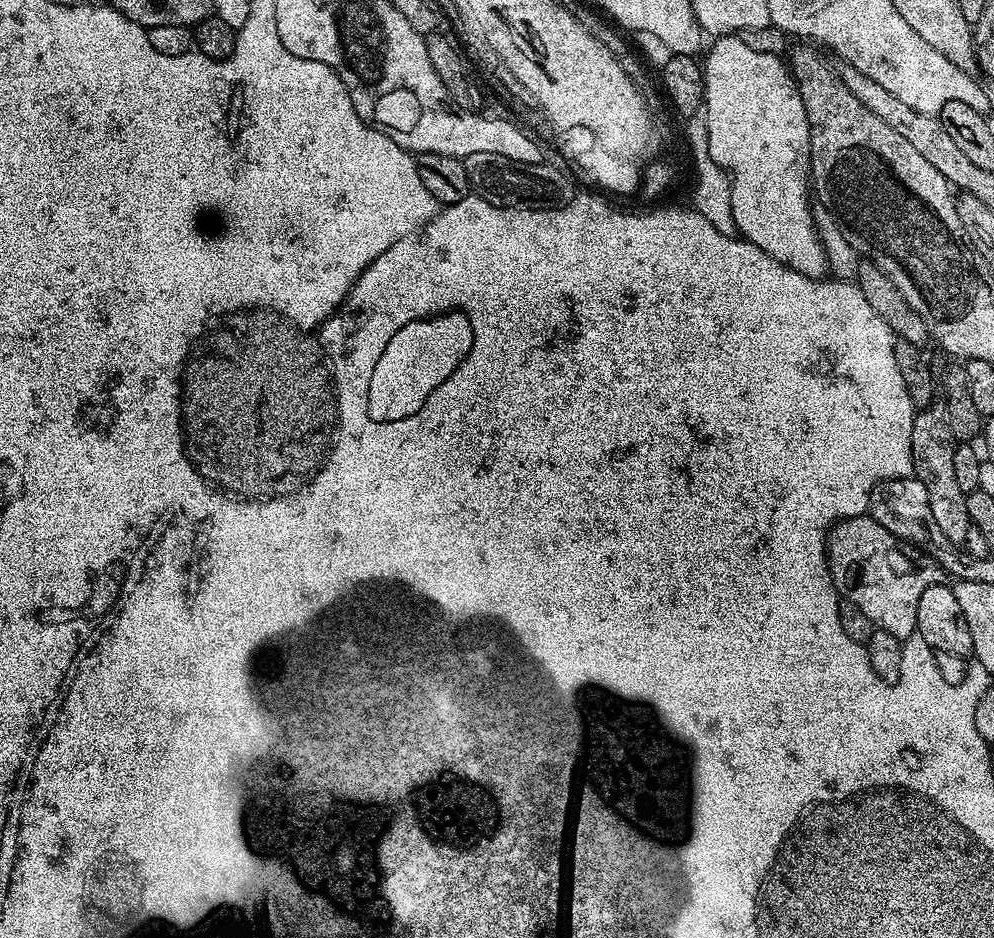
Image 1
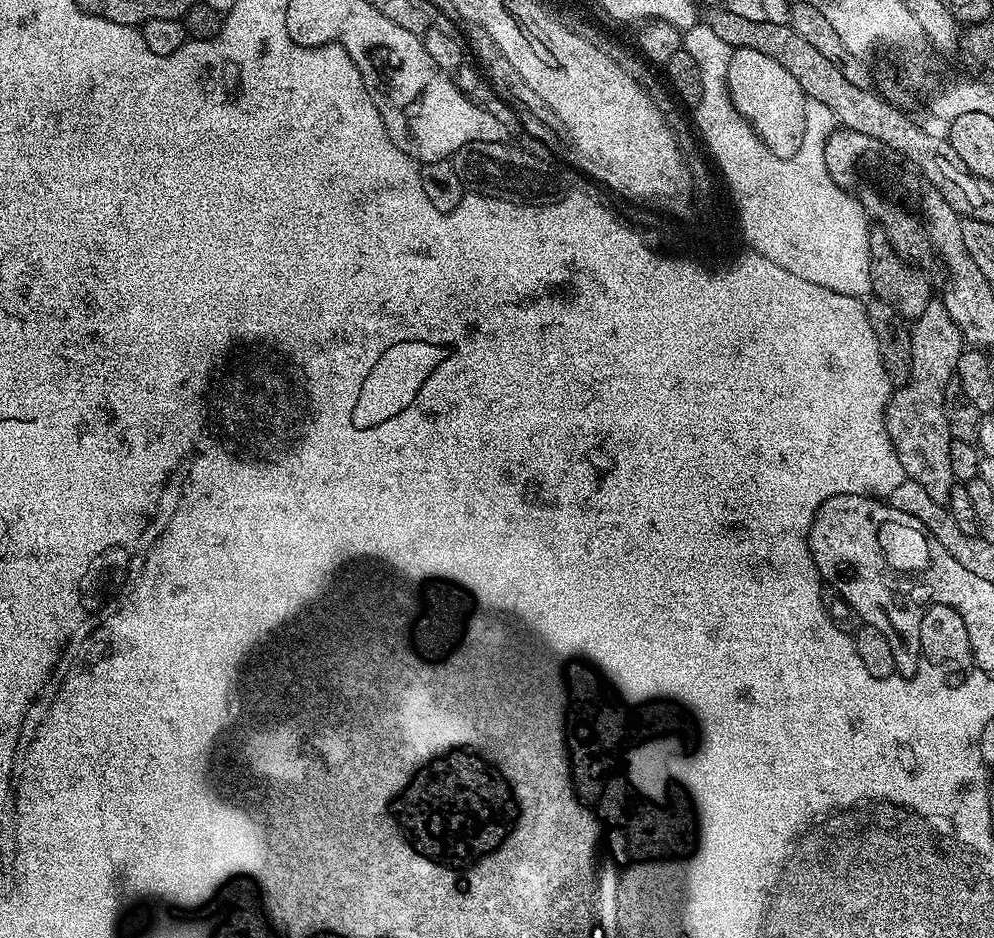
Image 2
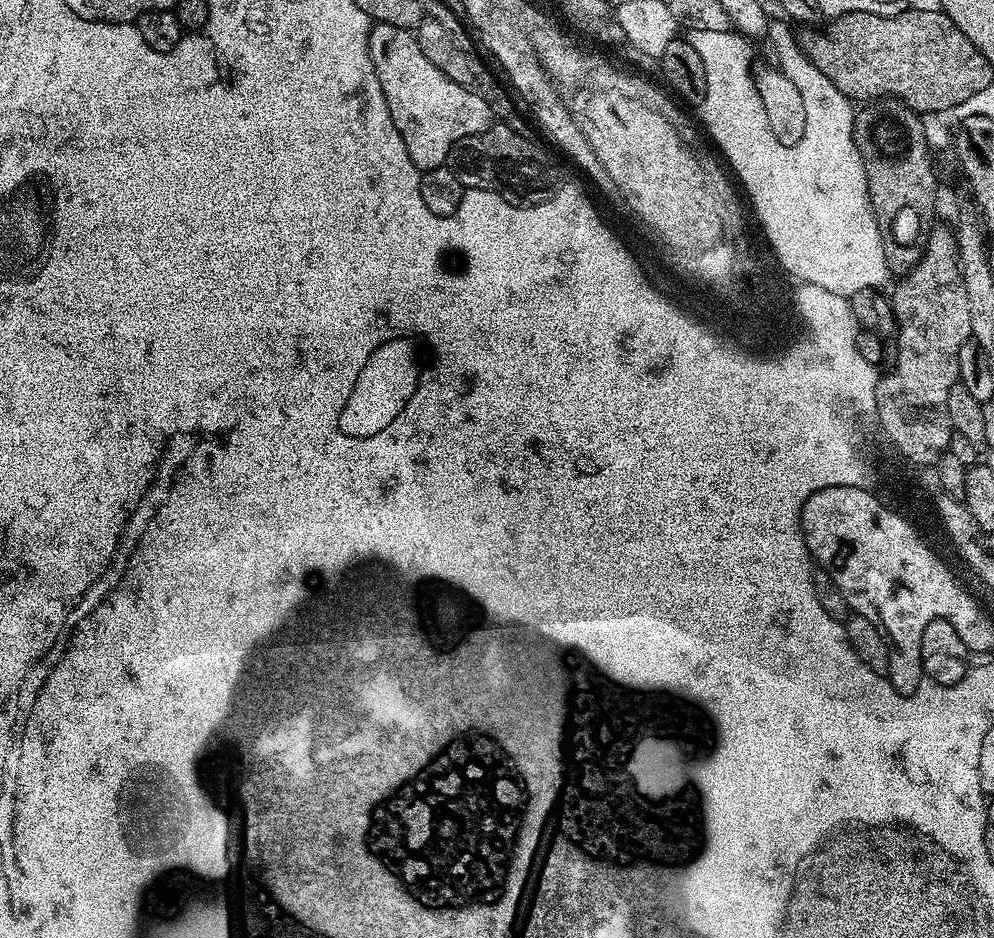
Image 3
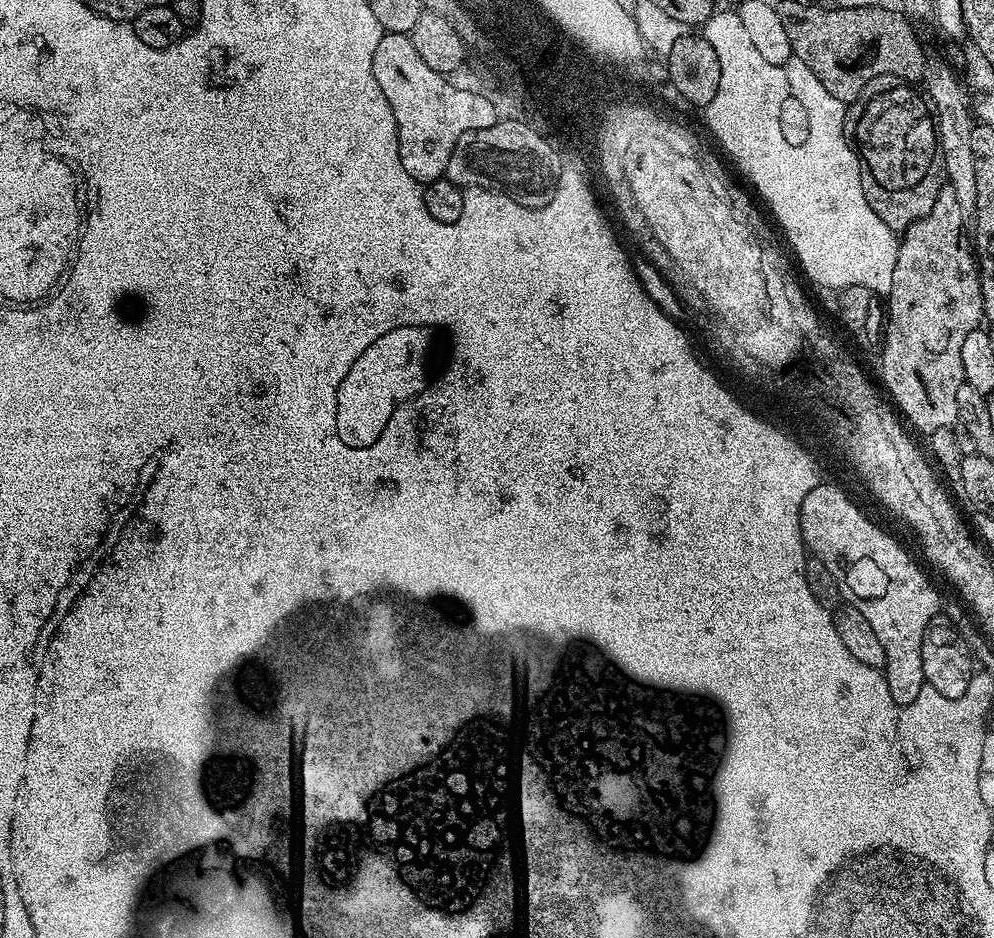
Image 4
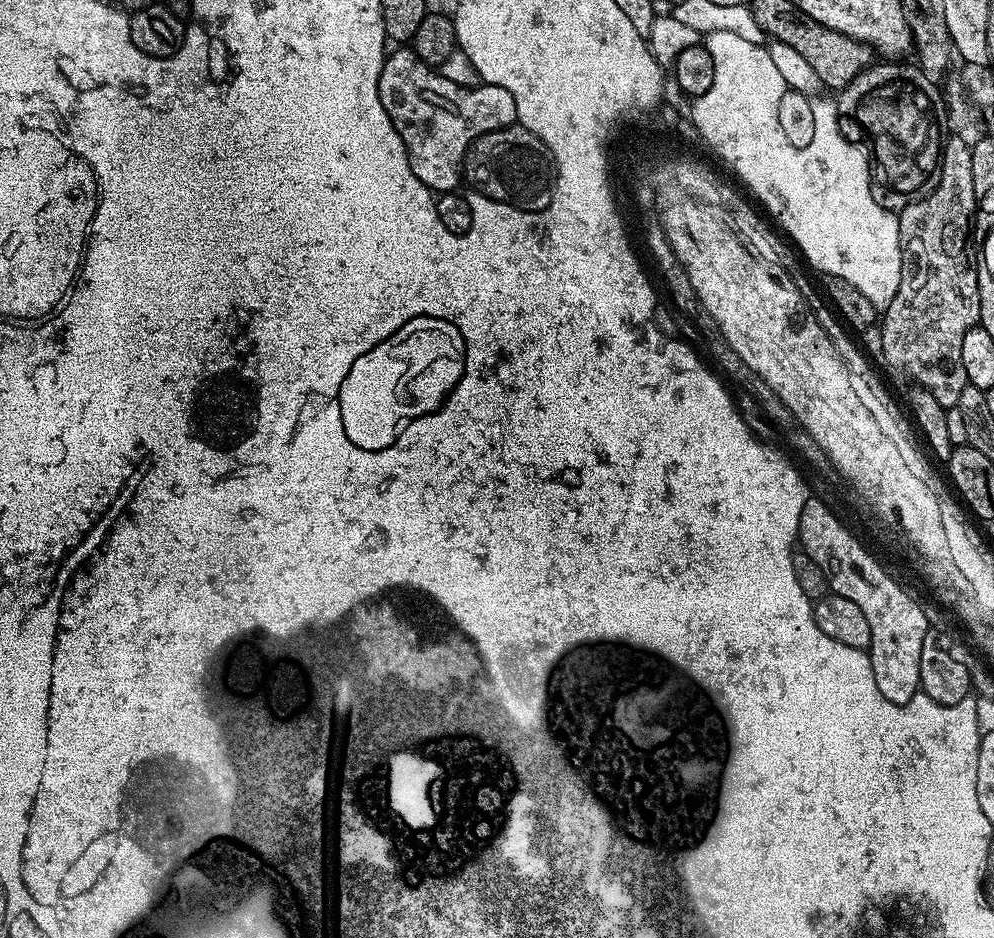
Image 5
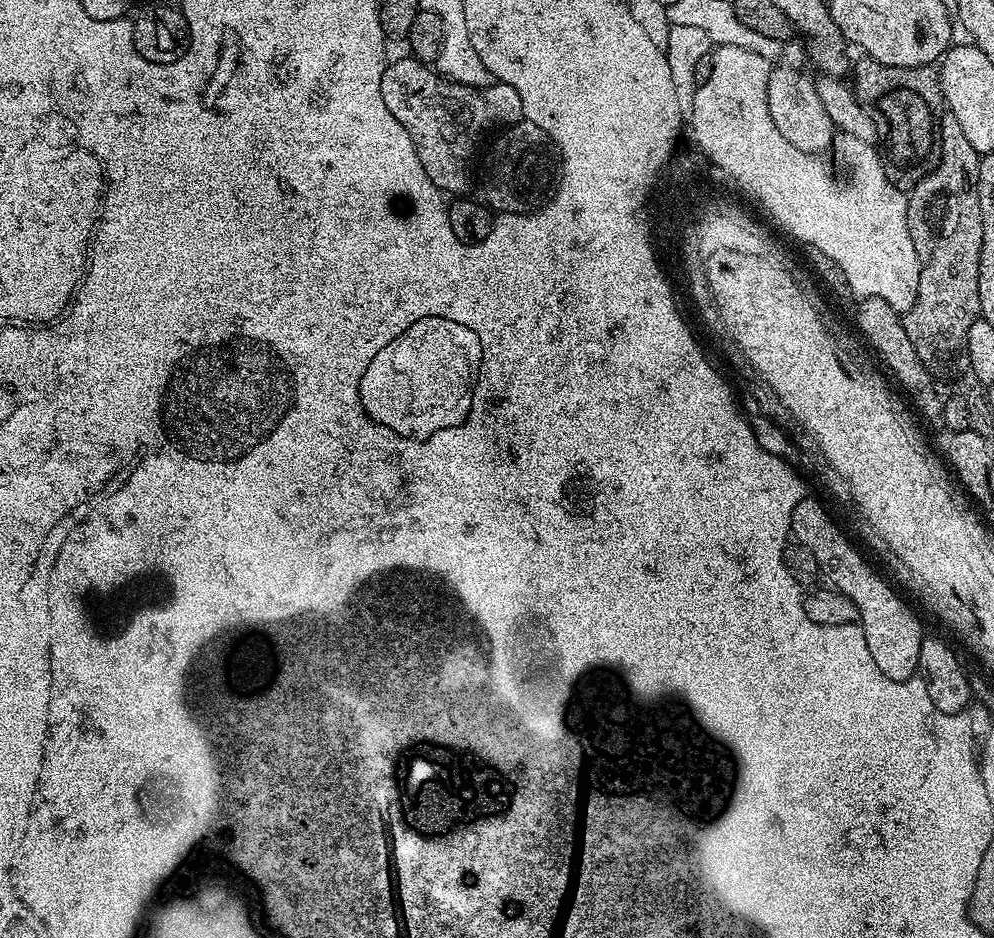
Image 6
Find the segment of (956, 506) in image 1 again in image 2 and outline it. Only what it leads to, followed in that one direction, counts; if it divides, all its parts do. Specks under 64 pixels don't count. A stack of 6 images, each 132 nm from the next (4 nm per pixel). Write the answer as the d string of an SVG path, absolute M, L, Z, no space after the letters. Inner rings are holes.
M929 302L919 318L911 321L912 376L892 393L884 414L890 442L902 462L907 479L918 482L934 502L947 505L952 496L950 446L953 439L946 422L946 386L956 374L958 358L966 350L964 335L958 330L954 318L939 302Z

